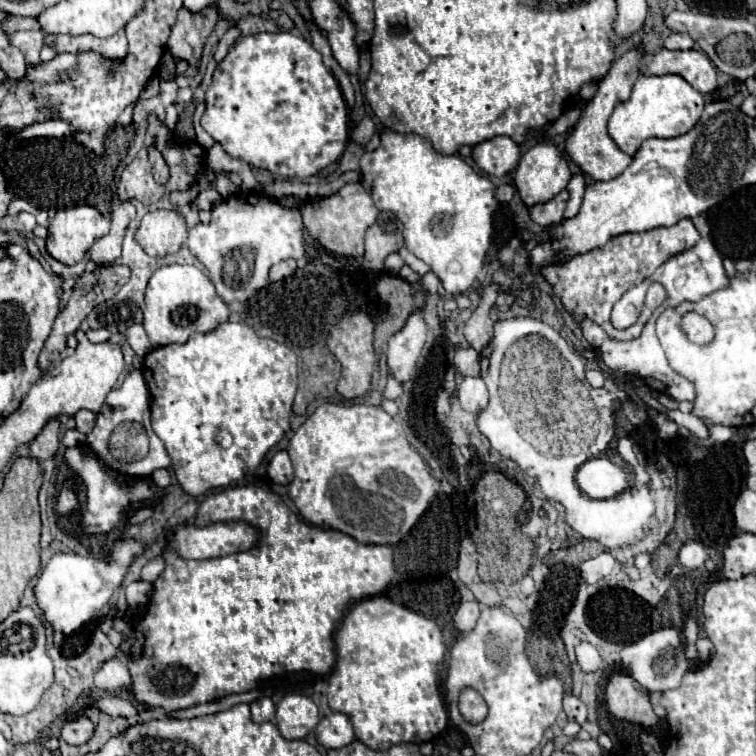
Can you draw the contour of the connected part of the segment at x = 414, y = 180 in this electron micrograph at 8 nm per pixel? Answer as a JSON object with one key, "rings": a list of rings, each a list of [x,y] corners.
{"rings":[[[384,130],[380,138],[382,144],[378,146],[378,150],[364,152],[360,158],[364,188],[374,196],[374,204],[378,210],[390,210],[396,212],[396,216],[400,216],[404,224],[406,248],[418,258],[422,258],[434,274],[438,274],[444,290],[456,296],[458,308],[470,308],[470,298],[466,298],[464,292],[474,284],[478,272],[482,270],[484,256],[490,246],[492,216],[498,206],[494,198],[496,186],[490,182],[488,176],[476,174],[458,154],[440,154],[438,150],[434,150],[430,140],[422,136]]]}

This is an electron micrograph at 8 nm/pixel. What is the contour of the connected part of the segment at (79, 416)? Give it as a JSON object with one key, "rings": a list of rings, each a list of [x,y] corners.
{"rings":[[[78,410],[78,412],[76,412],[76,416],[74,416],[74,420],[76,420],[76,428],[78,428],[80,432],[88,434],[88,432],[94,428],[96,414],[94,414],[94,412],[90,412],[90,410]]]}

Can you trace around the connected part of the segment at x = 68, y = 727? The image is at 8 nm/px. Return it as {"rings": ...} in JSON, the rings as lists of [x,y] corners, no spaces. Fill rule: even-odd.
{"rings":[[[86,716],[66,722],[62,728],[62,740],[72,746],[80,746],[80,744],[88,742],[92,738],[92,734],[94,734],[94,724]]]}

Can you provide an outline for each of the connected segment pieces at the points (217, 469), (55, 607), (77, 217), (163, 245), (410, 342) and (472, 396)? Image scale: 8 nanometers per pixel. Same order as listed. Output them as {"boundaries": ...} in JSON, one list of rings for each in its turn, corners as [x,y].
{"boundaries":[[[[224,322],[216,332],[192,334],[186,344],[168,344],[148,352],[142,374],[152,394],[152,430],[164,442],[176,480],[186,494],[206,494],[254,472],[266,452],[290,430],[298,358],[288,346],[256,336],[244,322]]],[[[136,540],[116,542],[112,554],[108,554],[106,560],[98,560],[92,556],[78,556],[72,552],[54,554],[40,572],[38,582],[34,586],[38,608],[42,610],[44,618],[52,624],[56,632],[62,634],[76,632],[82,624],[94,620],[94,616],[100,616],[100,610],[108,604],[116,586],[122,584],[132,560],[140,554],[142,546]]],[[[66,208],[60,210],[48,226],[46,250],[62,264],[78,264],[92,242],[110,230],[106,220],[96,208]]],[[[174,210],[148,212],[136,232],[136,242],[148,256],[164,256],[178,252],[186,238],[186,222]]],[[[420,312],[412,314],[408,324],[390,338],[388,374],[394,376],[400,384],[404,384],[414,376],[414,370],[424,346],[424,338],[426,338],[426,324]]],[[[466,376],[456,392],[460,406],[470,414],[480,414],[488,406],[488,390],[480,376],[478,378]]]]}

